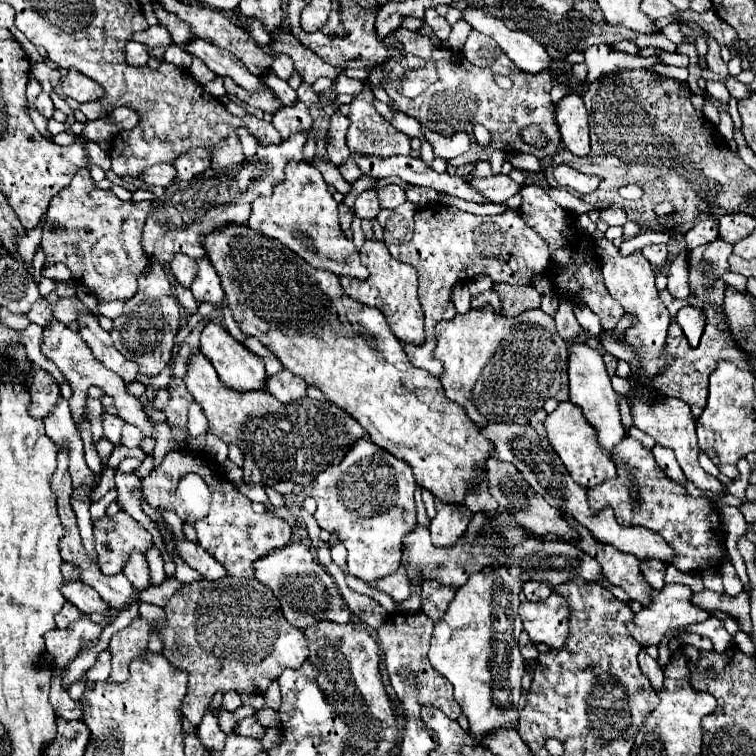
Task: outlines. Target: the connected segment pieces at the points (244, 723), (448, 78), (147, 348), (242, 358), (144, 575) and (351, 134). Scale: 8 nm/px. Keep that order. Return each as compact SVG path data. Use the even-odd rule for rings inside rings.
M246 717L236 725L234 733L244 735L244 737L252 737L252 739L260 739L264 735L264 727L258 721L254 721L254 717Z
M434 49L436 59L436 69L438 69L438 81L426 89L426 93L418 95L416 99L408 99L402 97L398 93L398 89L402 87L402 71L400 69L418 69L424 65L424 59L408 55L408 57L394 57L392 61L388 61L386 71L390 75L390 81L386 85L388 95L392 95L394 99L394 111L404 111L412 117L416 117L418 121L422 121L428 129L440 133L440 135L452 135L456 131L462 131L462 125L470 125L470 123L482 123L490 135L492 135L492 143L488 149L500 149L506 153L532 153L538 159L546 157L546 155L554 155L558 149L558 143L561 141L559 129L556 129L554 123L554 109L552 109L552 101L550 101L550 89L552 89L552 81L554 75L550 71L542 71L542 73L524 73L518 67L514 67L514 63L506 57L500 55L496 59L494 67L476 67L470 61L466 61L466 57L462 57L462 53L454 53L450 49ZM494 75L508 75L512 79L512 87L506 91L502 87L496 85ZM528 125L538 125L540 131L548 137L546 147L538 149L534 145L528 145L522 139L522 129L526 129Z
M152 261L138 277L138 293L130 301L126 301L124 313L114 321L114 329L110 331L110 335L114 337L114 345L118 347L118 351L138 363L142 375L154 377L170 361L178 327L180 327L180 307L172 293L170 279L164 273L164 267Z
M210 321L204 327L202 337L200 337L200 353L212 361L214 369L218 371L218 377L224 381L226 387L236 389L236 391L252 391L252 389L264 387L264 381L266 381L264 363L252 351L248 351L242 343L238 343L220 323Z
M132 553L128 565L126 565L126 569L122 573L130 579L134 589L138 589L138 591L148 589L148 585L150 585L148 583L148 563L146 563L142 553Z
M382 61L382 65L372 65L366 67L368 77L364 79L364 91L354 95L352 103L350 103L350 129L348 129L348 147L352 153L366 153L366 155L380 155L380 157L394 157L394 155L410 155L410 137L400 133L394 125L390 125L374 107L374 87L384 87L384 83L388 81L386 73L384 73L384 65L386 61Z

